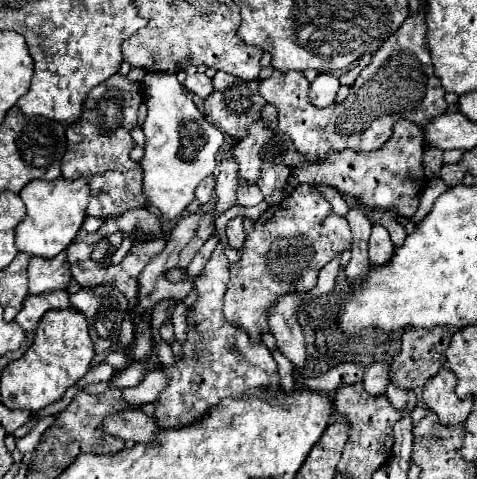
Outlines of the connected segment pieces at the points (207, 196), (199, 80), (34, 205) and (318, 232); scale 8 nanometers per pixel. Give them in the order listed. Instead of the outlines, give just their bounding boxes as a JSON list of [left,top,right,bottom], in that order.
[[196,176,214,206],[184,74,212,98],[16,180,90,258],[224,184,352,344]]

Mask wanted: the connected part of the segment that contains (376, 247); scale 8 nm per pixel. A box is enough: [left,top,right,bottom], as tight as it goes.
[368,224,394,266]

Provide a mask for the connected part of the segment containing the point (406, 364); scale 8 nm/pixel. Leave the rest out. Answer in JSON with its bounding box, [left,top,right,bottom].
[390,326,452,390]

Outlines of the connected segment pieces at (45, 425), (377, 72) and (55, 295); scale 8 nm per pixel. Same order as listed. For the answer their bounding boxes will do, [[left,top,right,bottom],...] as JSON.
[[16,415,56,454],[260,12,448,160],[16,292,68,332]]

